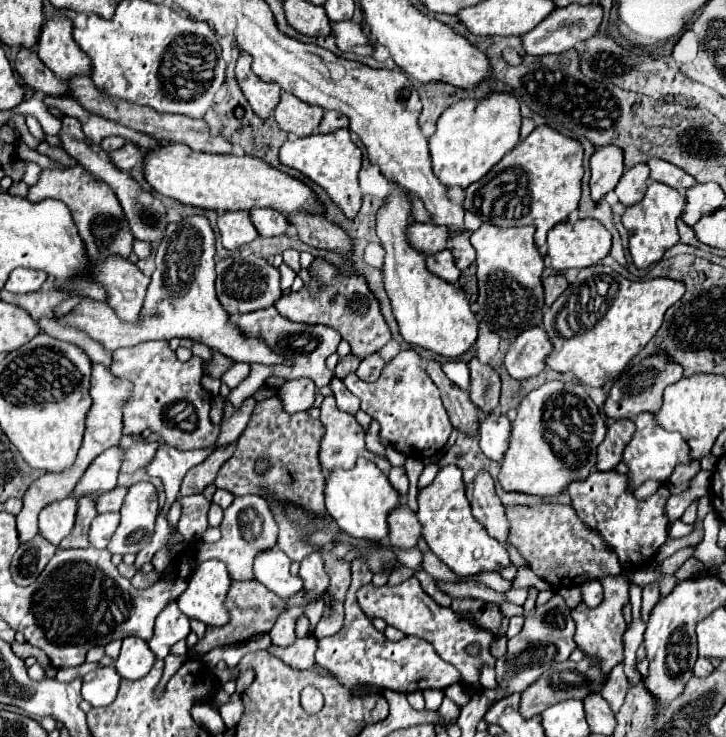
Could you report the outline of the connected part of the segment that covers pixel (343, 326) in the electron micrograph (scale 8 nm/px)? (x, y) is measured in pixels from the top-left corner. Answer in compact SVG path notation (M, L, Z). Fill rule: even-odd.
M317 258L313 262L313 274L317 274L325 286L319 288L315 280L311 280L309 288L301 288L299 292L291 292L275 302L277 312L291 320L291 322L301 322L301 324L323 324L341 334L351 344L351 352L359 358L365 358L369 354L379 352L389 340L389 326L385 324L381 312L379 312L379 302L371 294L371 290L365 284L365 278L359 274L351 274L349 278L339 276L337 268L333 268L329 262Z

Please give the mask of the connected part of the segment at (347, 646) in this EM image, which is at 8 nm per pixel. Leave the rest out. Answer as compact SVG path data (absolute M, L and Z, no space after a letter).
M351 558L351 586L347 590L345 598L345 624L343 630L331 638L317 640L317 652L315 662L323 668L329 668L345 686L347 690L353 690L357 686L379 686L389 688L397 692L415 692L415 690L427 690L427 688L449 688L457 682L461 682L459 670L455 670L451 664L439 658L435 648L419 638L407 636L401 642L387 642L387 638L375 630L373 622L367 620L355 600L355 592L359 586L371 582L371 568L367 560L363 558Z

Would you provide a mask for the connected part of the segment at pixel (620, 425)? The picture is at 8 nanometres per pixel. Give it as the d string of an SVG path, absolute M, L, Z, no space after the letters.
M615 420L609 424L607 436L603 444L599 444L597 448L597 470L601 472L615 470L615 466L623 458L625 446L633 438L633 432L635 432L635 424L631 420Z

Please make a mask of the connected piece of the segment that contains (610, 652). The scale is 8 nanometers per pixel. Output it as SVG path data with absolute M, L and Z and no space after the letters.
M623 574L619 576L605 576L599 580L605 592L605 598L601 602L601 606L597 608L589 608L585 604L579 604L571 616L577 624L577 632L575 632L575 644L577 648L585 654L585 656L597 656L601 660L601 672L605 676L609 676L609 672L623 662L623 634L627 630L625 620L623 620L623 604L629 602L629 582Z

